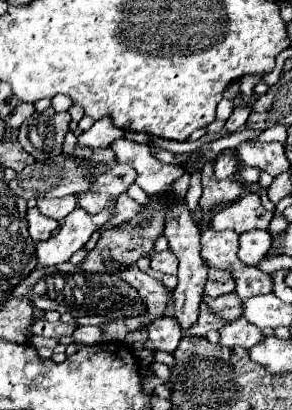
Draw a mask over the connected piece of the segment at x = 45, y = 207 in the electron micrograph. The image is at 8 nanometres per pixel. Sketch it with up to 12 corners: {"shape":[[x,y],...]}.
{"shape":[[73,195],[37,199],[43,215],[61,221],[77,207]]}

